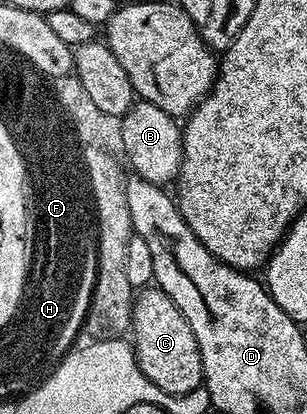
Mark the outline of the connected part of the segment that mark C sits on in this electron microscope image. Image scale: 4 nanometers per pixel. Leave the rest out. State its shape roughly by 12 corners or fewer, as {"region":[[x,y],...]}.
{"region":[[156,286],[136,297],[137,364],[167,394],[202,387],[187,318]]}

